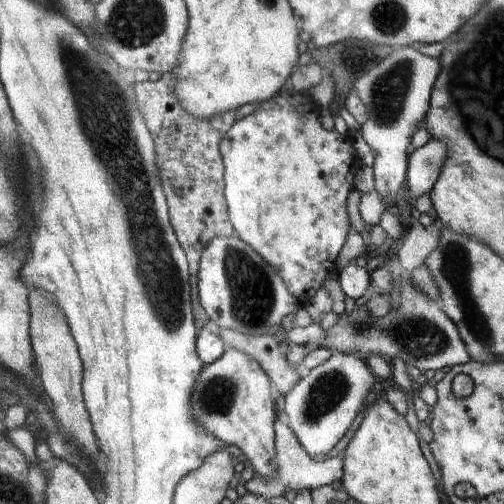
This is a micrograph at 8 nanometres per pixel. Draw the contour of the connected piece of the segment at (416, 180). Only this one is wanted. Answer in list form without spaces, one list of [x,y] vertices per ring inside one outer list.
[[[431,138],[425,145],[416,149],[414,147],[410,164],[408,165],[407,188],[410,204],[415,198],[428,194],[435,186],[443,172],[448,160],[448,148],[444,142]]]

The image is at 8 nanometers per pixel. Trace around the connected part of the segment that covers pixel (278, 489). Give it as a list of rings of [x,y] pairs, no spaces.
[[[284,418],[276,420],[274,430],[276,430],[276,466],[278,466],[276,476],[270,478],[270,480],[266,480],[266,482],[264,480],[251,479],[248,486],[252,493],[261,495],[265,499],[272,498],[274,500],[278,496],[284,496],[288,490],[298,492],[299,490],[304,490],[304,488],[314,490],[323,486],[332,486],[337,491],[343,489],[341,482],[344,454],[342,451],[337,456],[315,462],[304,448],[300,446],[300,442],[298,442],[298,439],[294,436],[294,432],[290,430],[290,426]]]

